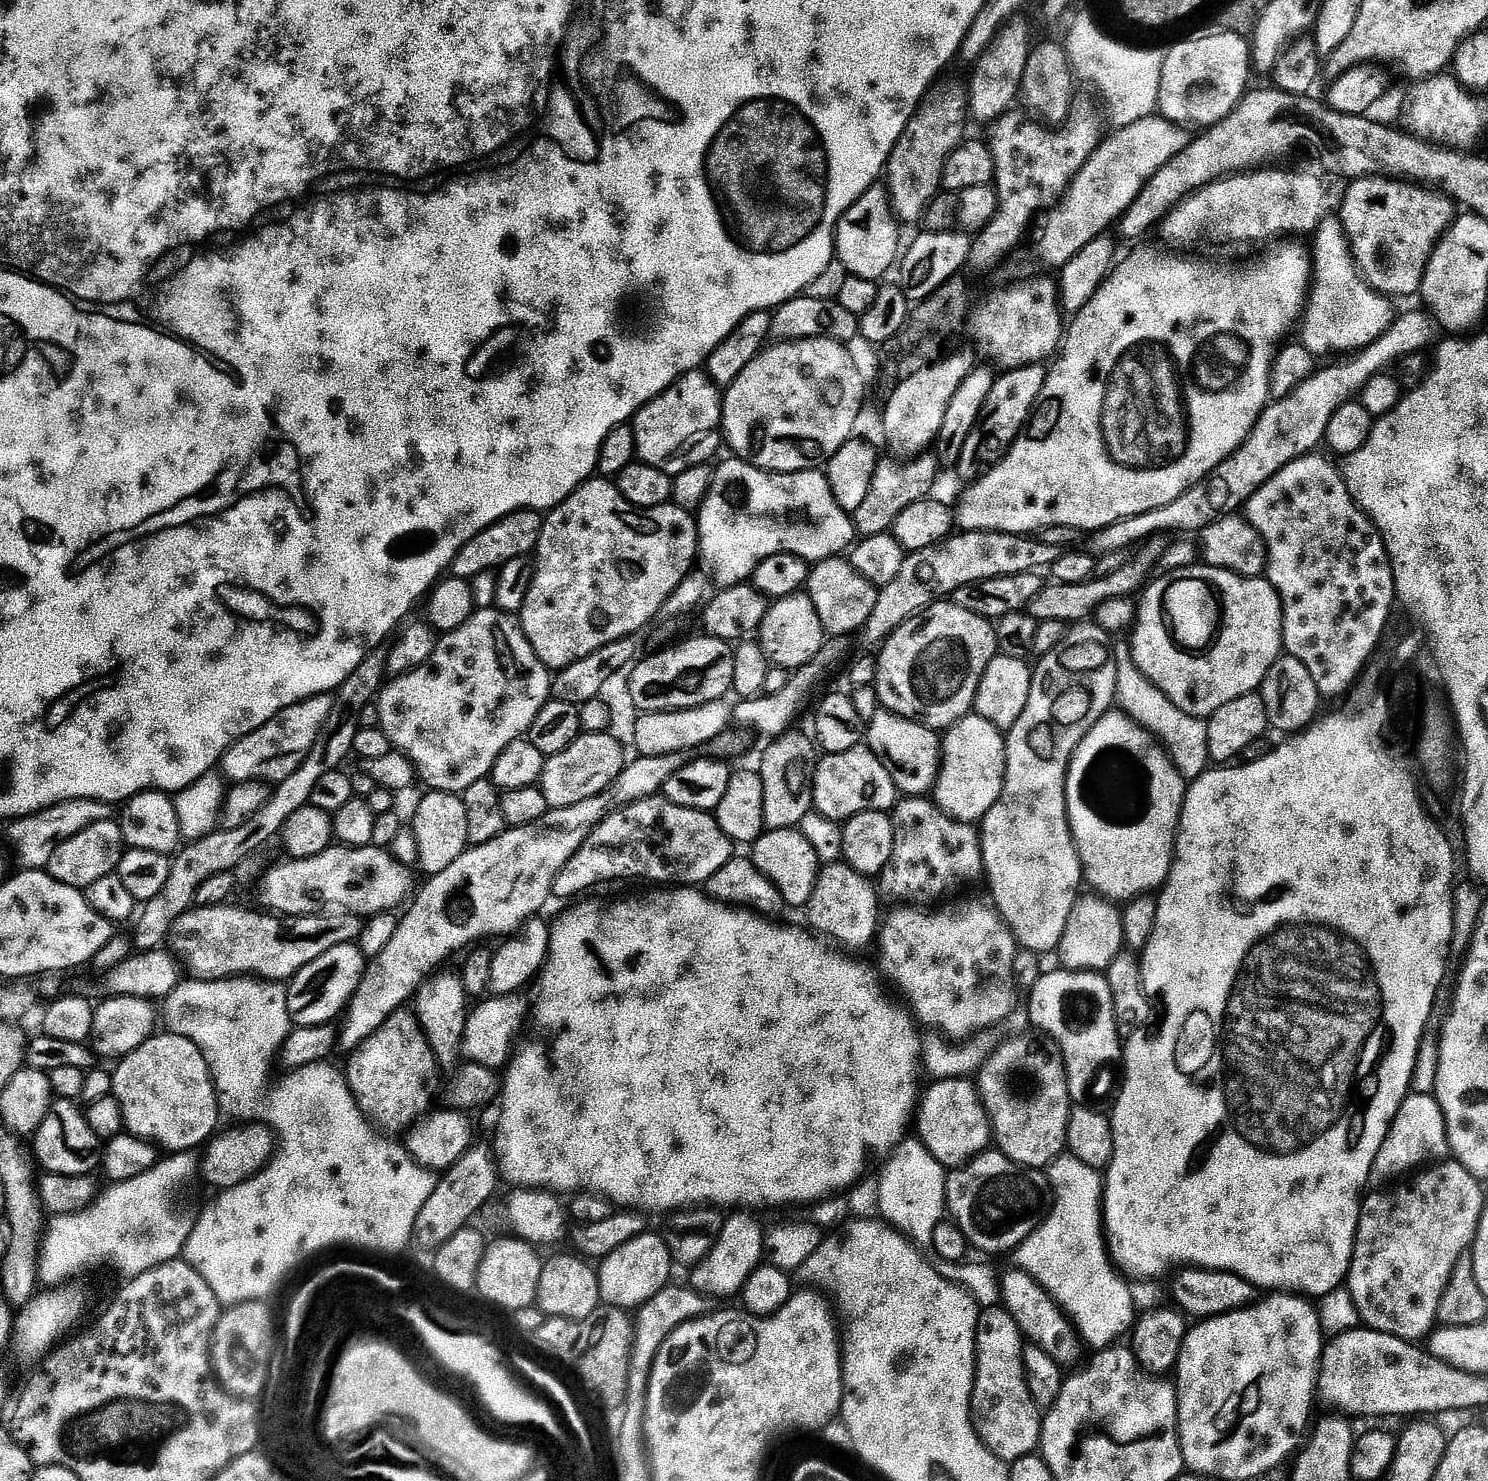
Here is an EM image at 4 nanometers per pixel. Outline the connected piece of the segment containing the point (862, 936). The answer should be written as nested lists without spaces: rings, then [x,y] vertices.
[[[828,862],[821,867],[820,876],[816,880],[807,909],[808,920],[817,933],[825,937],[833,936],[844,944],[868,944],[871,940],[873,943],[877,939],[878,921],[882,916],[879,903],[877,885],[869,877],[856,872],[848,863]]]

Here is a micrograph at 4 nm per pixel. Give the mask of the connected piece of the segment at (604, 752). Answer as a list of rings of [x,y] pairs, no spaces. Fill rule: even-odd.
[[[607,731],[581,734],[568,748],[545,759],[538,786],[542,794],[546,794],[549,809],[568,807],[593,798],[618,778],[626,765],[626,757],[623,746],[610,735]]]

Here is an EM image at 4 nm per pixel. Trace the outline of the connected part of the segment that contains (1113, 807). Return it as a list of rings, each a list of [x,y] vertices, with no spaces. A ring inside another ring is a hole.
[[[1109,710],[1084,735],[1068,763],[1066,802],[1082,876],[1093,893],[1113,902],[1129,902],[1163,885],[1176,855],[1176,832],[1180,828],[1185,791],[1186,781],[1164,751],[1164,745],[1127,712]]]

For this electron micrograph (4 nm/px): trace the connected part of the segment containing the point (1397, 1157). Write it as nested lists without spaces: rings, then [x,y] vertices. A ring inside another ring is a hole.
[[[1413,1091],[1404,1099],[1396,1117],[1388,1125],[1388,1133],[1374,1158],[1371,1179],[1395,1181],[1429,1162],[1439,1162],[1445,1159],[1449,1152],[1448,1131],[1435,1095]],[[1395,1176],[1400,1177],[1395,1178]]]

